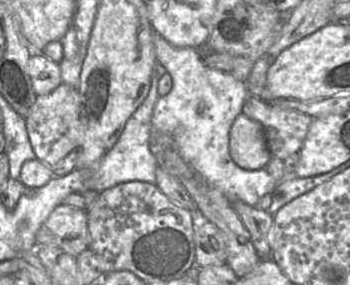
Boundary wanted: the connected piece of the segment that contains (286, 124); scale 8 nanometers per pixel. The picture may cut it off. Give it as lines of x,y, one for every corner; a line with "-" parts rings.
250,95
241,113
262,124
271,157
281,160
300,151
313,120
309,115
283,110

